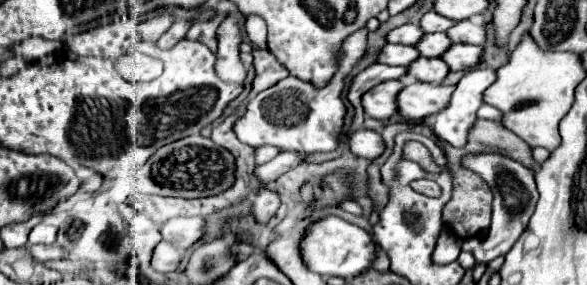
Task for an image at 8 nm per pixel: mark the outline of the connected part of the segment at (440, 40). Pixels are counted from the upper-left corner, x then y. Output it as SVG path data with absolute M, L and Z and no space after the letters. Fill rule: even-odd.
M443 32L441 34L425 34L423 42L417 44L417 50L421 52L421 56L435 56L437 58L437 56L443 56L451 44L453 42Z

